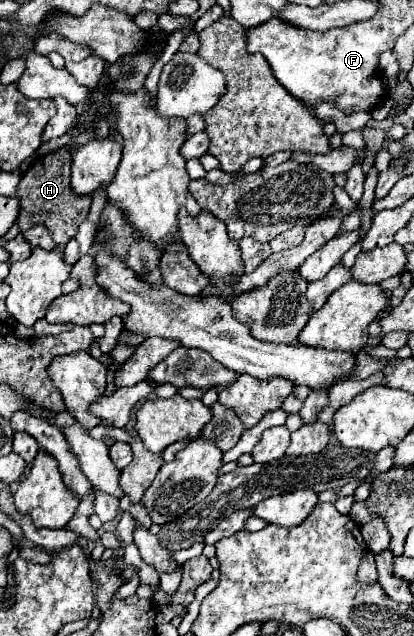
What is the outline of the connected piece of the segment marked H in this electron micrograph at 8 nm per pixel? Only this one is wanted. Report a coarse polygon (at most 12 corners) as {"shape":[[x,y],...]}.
{"shape":[[70,149],[34,161],[18,183],[20,231],[46,225],[64,247],[92,197],[70,189]]}

